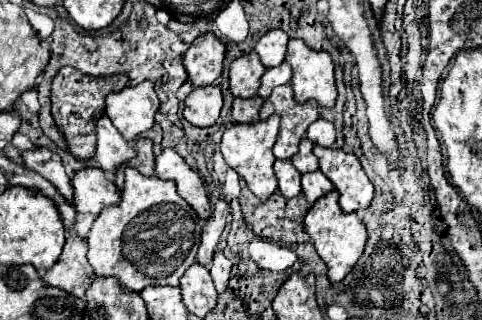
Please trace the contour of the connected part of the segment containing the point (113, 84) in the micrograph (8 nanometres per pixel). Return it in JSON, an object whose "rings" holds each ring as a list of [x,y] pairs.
{"rings":[[[69,66],[57,72],[51,86],[51,114],[75,158],[87,160],[95,154],[95,120],[101,118],[105,112],[105,96],[109,92],[119,92],[125,86],[127,86],[125,74],[115,74],[107,78],[85,76]]]}

